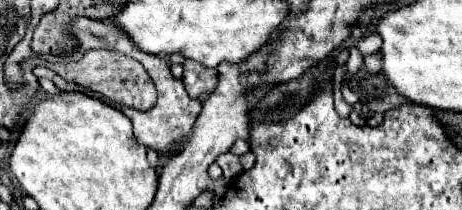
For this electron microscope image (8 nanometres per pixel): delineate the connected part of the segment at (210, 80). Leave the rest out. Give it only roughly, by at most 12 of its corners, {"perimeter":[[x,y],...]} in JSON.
{"perimeter":[[193,60],[183,64],[183,84],[191,98],[213,92],[219,72]]}

